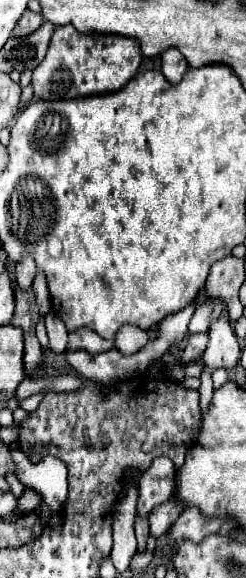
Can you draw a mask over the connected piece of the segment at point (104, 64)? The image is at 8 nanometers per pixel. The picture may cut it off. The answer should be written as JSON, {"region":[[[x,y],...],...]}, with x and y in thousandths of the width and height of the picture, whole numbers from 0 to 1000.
{"region":[[[293,43],[228,47],[187,102],[138,119],[130,151],[154,171],[301,171],[496,154],[577,106],[569,74],[504,61],[333,61]]]}

